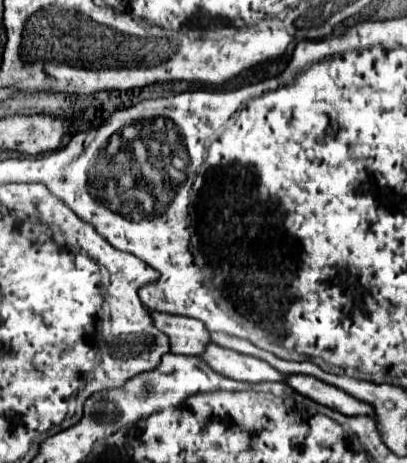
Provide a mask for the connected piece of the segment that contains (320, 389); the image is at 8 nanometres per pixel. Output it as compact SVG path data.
M291 376L291 382L287 382L293 390L299 390L299 394L307 394L311 400L331 408L331 410L337 410L345 416L373 416L373 406L349 396L347 392L335 388L335 386L329 386L321 380L317 380L315 376Z

